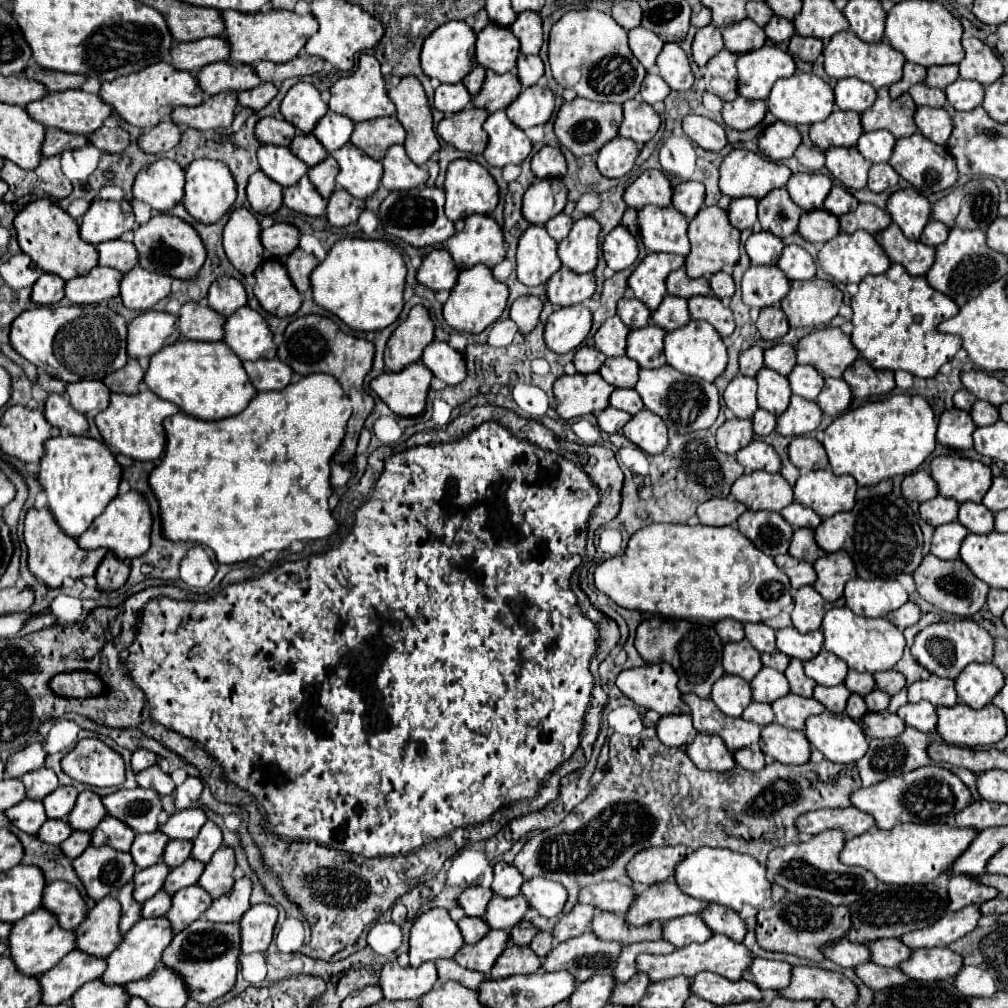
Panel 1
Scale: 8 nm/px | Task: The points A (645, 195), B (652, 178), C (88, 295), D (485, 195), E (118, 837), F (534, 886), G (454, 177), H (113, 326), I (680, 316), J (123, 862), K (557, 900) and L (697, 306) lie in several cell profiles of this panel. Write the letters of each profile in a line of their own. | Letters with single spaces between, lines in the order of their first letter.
A B
C
D G
E
F K
H
I
J
L

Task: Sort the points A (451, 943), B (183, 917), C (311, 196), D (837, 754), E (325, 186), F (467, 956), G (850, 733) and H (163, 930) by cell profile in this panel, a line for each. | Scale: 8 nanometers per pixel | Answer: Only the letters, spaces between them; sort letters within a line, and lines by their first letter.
A
B
C
D G
E
F
H

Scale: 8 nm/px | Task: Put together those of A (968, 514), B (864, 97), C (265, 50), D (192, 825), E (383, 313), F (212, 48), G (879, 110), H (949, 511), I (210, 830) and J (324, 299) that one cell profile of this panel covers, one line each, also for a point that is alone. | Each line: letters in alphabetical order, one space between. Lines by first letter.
A
B
C
D
E J
F
G
H
I

